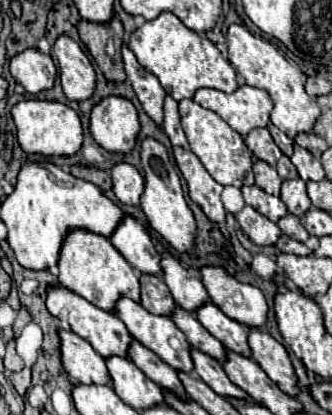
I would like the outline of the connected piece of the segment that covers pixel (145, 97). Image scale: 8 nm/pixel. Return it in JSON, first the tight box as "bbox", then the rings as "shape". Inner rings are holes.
{"bbox":[122,42,164,130],"shape":[[[126,42],[122,46],[122,58],[124,58],[124,68],[126,68],[126,74],[128,74],[128,80],[144,108],[144,112],[154,120],[154,124],[162,130],[162,120],[164,120],[164,114],[162,114],[162,104],[164,104],[164,88],[160,86],[158,78],[150,72],[146,72],[136,56],[128,50]]]}

